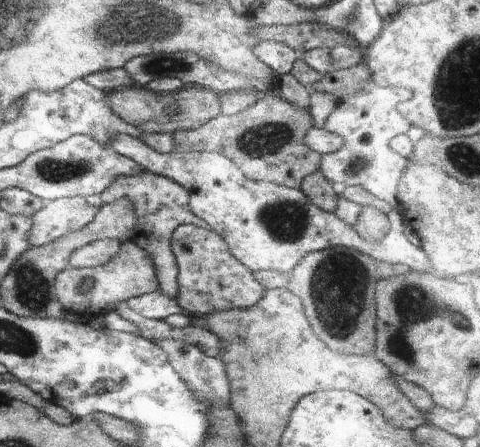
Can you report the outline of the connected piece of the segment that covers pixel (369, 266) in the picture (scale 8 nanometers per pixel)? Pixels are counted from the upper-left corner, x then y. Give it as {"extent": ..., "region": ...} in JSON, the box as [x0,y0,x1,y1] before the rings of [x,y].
{"extent":[288,248,410,354],"region":[[[330,248],[306,254],[306,258],[294,266],[288,290],[302,300],[314,334],[332,352],[368,354],[374,350],[374,284],[380,278],[396,278],[408,272],[410,268],[404,264],[382,264],[362,256],[362,253],[358,254],[356,250]]]}

